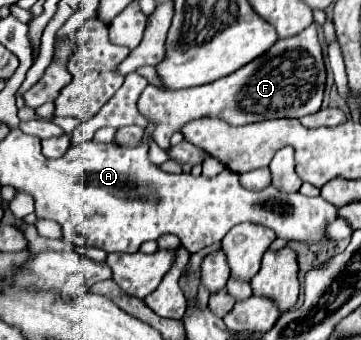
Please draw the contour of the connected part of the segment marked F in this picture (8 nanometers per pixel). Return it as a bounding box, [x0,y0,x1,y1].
[139,25,325,149]

